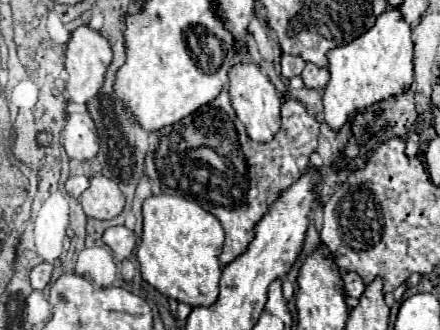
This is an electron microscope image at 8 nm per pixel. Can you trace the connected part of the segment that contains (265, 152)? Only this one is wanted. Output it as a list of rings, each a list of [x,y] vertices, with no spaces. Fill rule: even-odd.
[[[223,90],[213,102],[205,104],[203,108],[199,108],[197,112],[179,120],[177,124],[151,132],[149,134],[149,154],[153,156],[157,180],[159,180],[163,194],[173,194],[173,186],[177,186],[177,194],[181,194],[185,198],[193,198],[201,208],[211,212],[215,218],[219,218],[219,222],[225,230],[225,244],[223,244],[219,262],[225,268],[237,256],[241,256],[241,252],[245,252],[245,248],[253,240],[253,228],[255,228],[257,220],[261,220],[261,216],[265,216],[265,212],[269,210],[273,200],[277,200],[277,196],[285,188],[289,188],[309,168],[309,156],[313,152],[317,152],[317,142],[319,142],[319,124],[307,112],[307,108],[297,100],[283,102],[281,128],[271,142],[257,144],[257,142],[249,140],[243,124],[235,116],[227,90]],[[215,146],[221,146],[221,154],[215,152]]]

